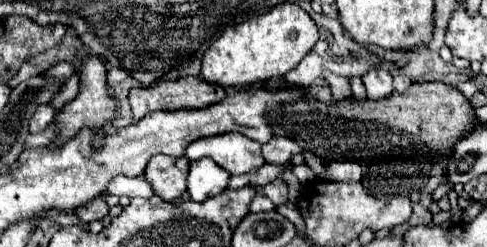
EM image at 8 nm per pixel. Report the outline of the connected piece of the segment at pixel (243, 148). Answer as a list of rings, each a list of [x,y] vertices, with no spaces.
[[[237,132],[199,138],[185,148],[187,160],[199,160],[203,156],[213,158],[229,174],[247,174],[265,164],[261,144]]]

